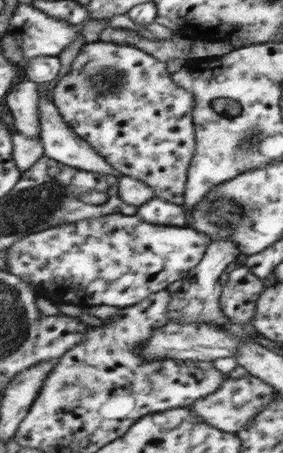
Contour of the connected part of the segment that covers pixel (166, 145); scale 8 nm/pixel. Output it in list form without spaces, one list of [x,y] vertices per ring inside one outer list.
[[[100,40],[79,45],[79,51],[74,58],[74,62],[72,62],[72,66],[70,66],[70,72],[64,74],[53,89],[52,100],[59,110],[61,118],[67,123],[67,126],[78,134],[81,139],[90,143],[114,169],[120,171],[123,176],[130,176],[141,180],[144,184],[152,188],[156,197],[165,199],[166,202],[171,202],[176,205],[184,204],[187,172],[189,166],[192,164],[195,153],[195,130],[193,127],[192,114],[194,112],[194,103],[196,102],[194,102],[192,92],[184,90],[184,88],[178,86],[177,83],[172,82],[170,72],[166,70],[166,64],[164,64],[164,62],[158,62],[158,58],[150,53],[146,53],[146,51],[138,47],[102,42]]]

